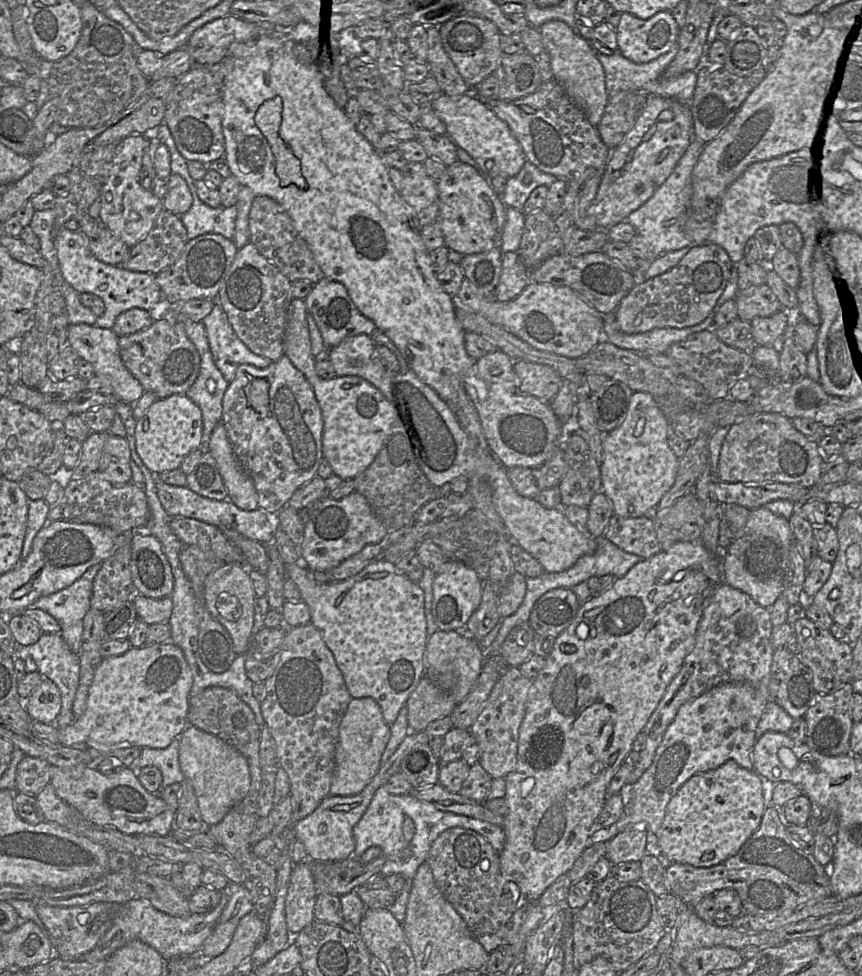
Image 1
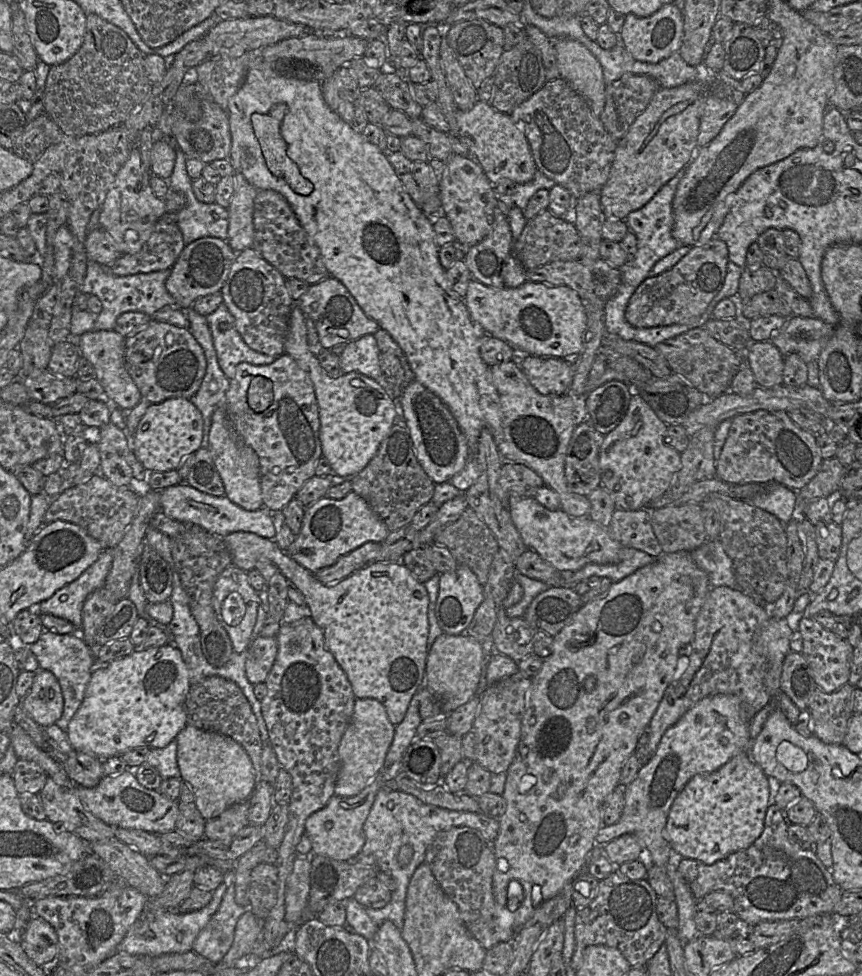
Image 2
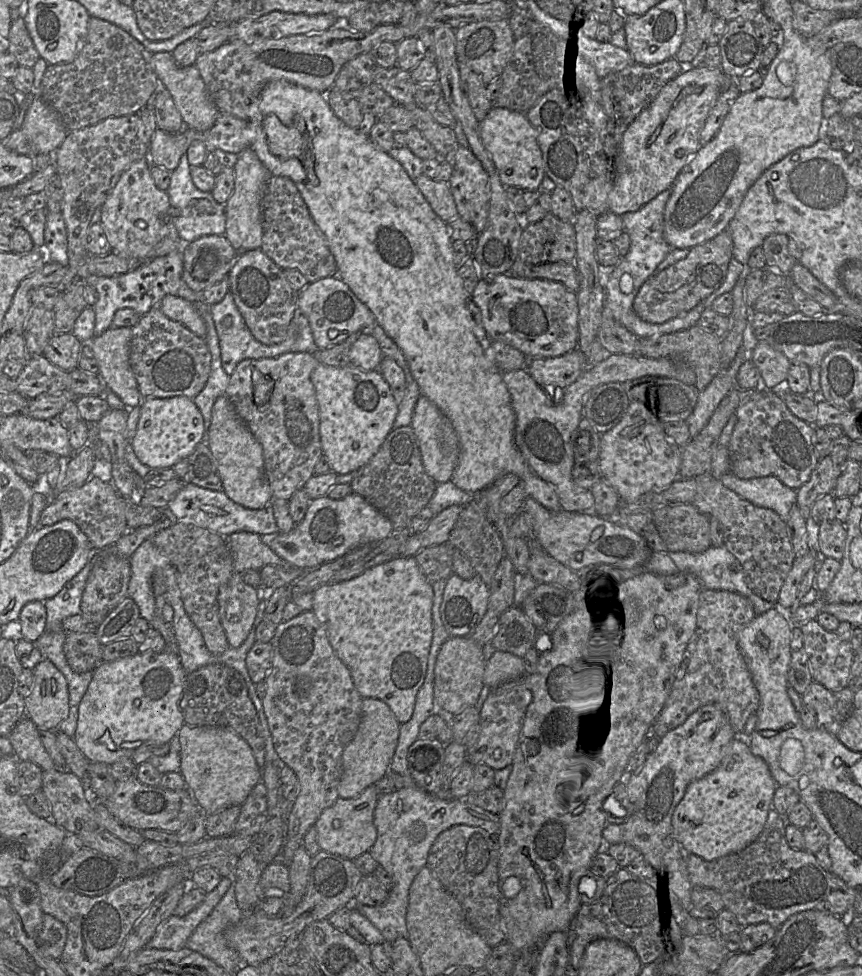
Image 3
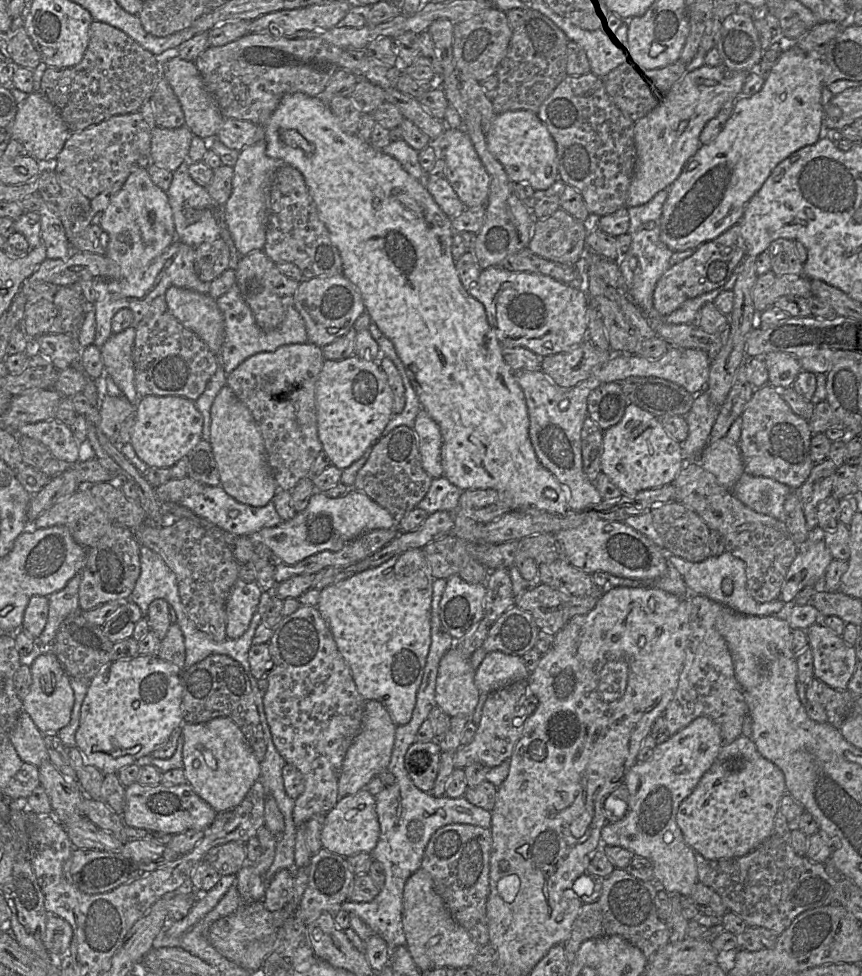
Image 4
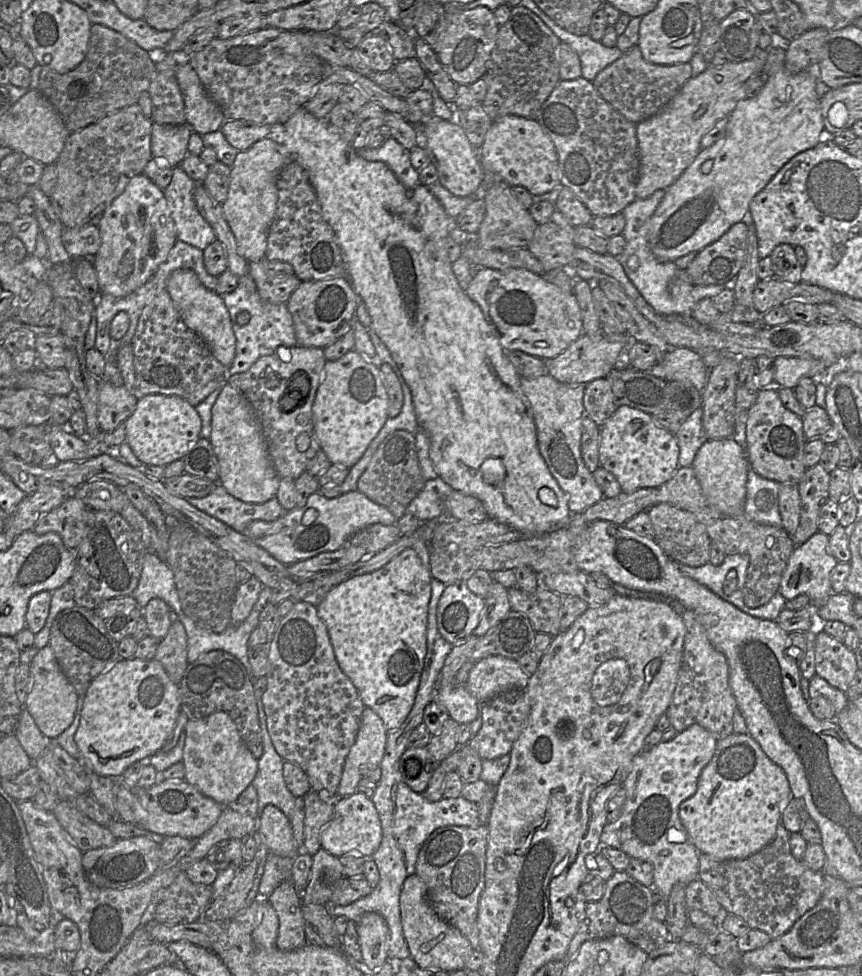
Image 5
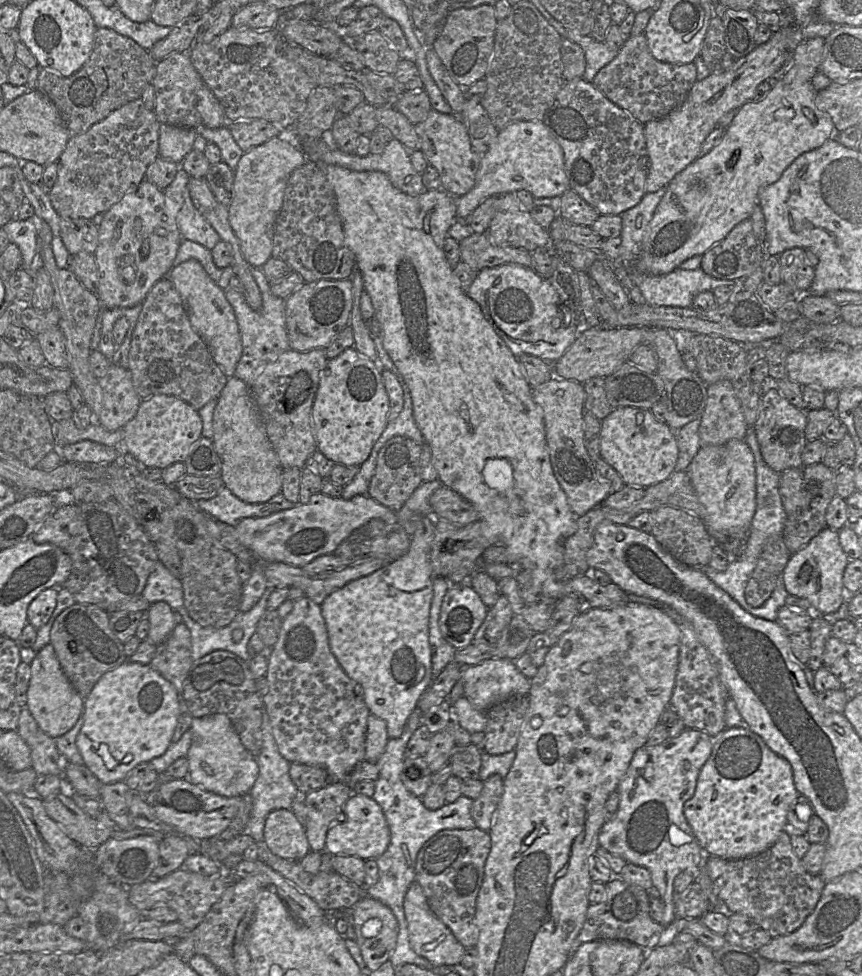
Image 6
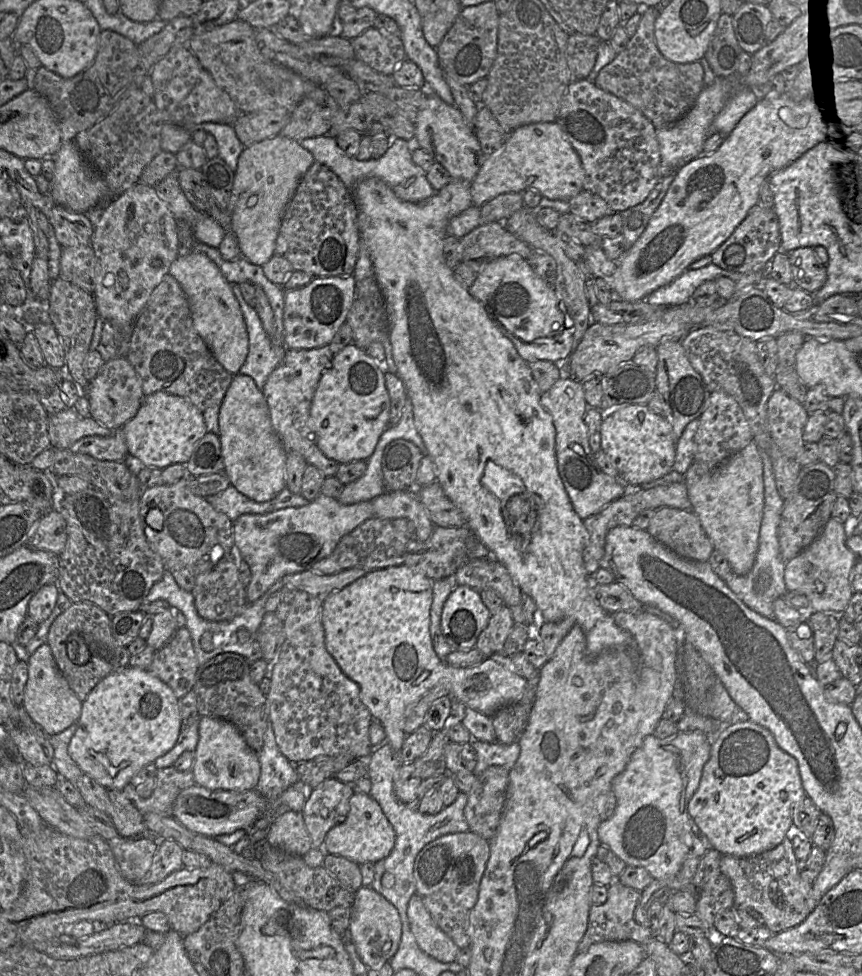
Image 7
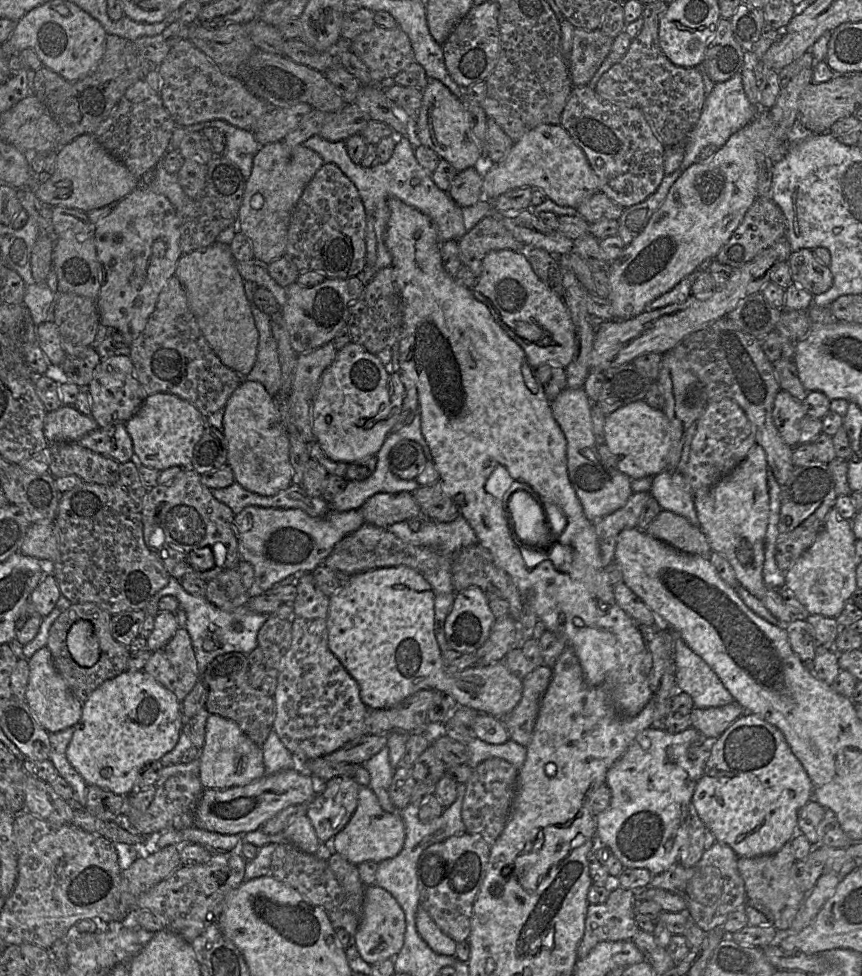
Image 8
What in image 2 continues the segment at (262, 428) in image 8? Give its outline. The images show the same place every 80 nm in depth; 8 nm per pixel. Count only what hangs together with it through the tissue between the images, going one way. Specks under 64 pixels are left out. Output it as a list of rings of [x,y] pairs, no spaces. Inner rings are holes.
[[[224,406],[218,407],[213,413],[207,449],[211,453],[222,479],[227,498],[247,511],[261,509],[263,499],[260,485],[259,457],[253,448],[247,445],[237,434]]]

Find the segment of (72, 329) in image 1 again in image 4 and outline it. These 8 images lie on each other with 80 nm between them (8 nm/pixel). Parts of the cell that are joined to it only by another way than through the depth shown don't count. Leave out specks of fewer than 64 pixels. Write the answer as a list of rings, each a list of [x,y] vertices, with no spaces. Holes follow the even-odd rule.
[[[133,326],[112,334],[101,346],[104,374],[110,376],[123,395],[133,404],[139,400],[135,386],[133,346],[136,329]]]

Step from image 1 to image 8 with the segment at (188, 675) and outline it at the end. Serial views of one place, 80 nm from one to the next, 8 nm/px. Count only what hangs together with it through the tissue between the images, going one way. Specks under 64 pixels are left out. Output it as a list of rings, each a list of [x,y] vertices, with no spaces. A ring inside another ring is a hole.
[[[143,670],[130,671],[106,680],[83,703],[82,716],[66,749],[66,757],[89,785],[95,785],[117,795],[129,795],[143,768],[161,759],[177,744],[182,729],[181,703],[173,692],[158,683]]]

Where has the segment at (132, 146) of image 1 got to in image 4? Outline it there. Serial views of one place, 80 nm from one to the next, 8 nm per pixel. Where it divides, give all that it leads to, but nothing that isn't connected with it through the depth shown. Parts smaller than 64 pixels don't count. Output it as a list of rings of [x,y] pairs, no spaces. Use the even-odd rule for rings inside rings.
[[[140,168],[130,174],[130,176],[125,181],[122,188],[112,197],[107,208],[103,211],[102,218],[99,224],[102,229],[108,234],[108,247],[106,256],[111,259],[114,263],[119,266],[120,275],[119,277],[112,277],[111,279],[122,279],[126,278],[129,282],[137,282],[142,278],[146,267],[156,258],[160,253],[162,253],[168,246],[170,246],[176,239],[176,231],[173,220],[173,213],[171,206],[169,204],[169,199],[166,191],[163,191],[158,186],[156,186],[150,178],[150,175],[146,168]]]

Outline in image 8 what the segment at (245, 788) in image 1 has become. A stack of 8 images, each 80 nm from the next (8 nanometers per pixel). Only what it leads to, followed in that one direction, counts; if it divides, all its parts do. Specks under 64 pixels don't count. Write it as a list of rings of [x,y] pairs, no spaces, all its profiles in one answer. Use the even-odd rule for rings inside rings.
[[[210,714],[205,726],[205,741],[200,749],[200,781],[205,789],[225,789],[250,784],[265,774],[263,754],[232,720]]]

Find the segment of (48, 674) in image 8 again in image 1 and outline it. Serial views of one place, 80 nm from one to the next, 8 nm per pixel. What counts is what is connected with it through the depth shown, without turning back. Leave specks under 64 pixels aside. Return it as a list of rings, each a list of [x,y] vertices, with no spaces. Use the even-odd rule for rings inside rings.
[[[43,678],[38,687],[26,699],[29,716],[43,724],[54,723],[61,710],[60,692],[53,681]]]

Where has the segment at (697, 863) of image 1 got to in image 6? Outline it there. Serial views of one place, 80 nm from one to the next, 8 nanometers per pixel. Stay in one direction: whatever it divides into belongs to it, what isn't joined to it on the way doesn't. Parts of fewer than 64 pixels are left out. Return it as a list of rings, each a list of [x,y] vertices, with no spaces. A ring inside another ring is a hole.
[[[745,725],[725,728],[713,739],[713,749],[700,770],[696,790],[684,803],[685,818],[705,855],[741,859],[762,853],[778,840],[782,831],[788,829],[787,813],[799,795],[791,765]]]

